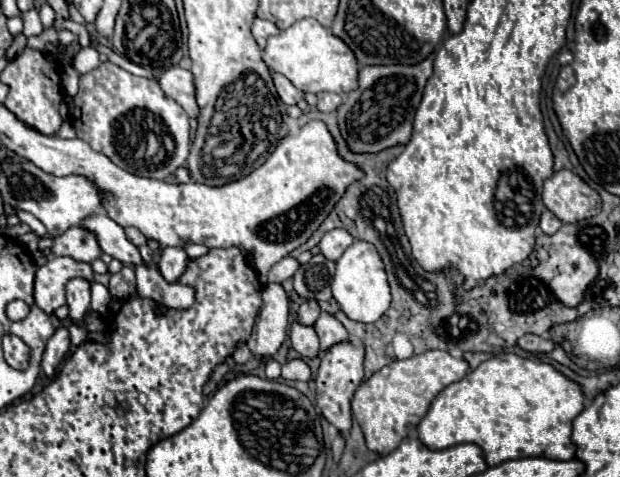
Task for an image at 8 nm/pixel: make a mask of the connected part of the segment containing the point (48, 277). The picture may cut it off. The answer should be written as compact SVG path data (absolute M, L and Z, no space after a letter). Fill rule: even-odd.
M51 257L47 265L35 273L35 305L51 315L55 309L65 305L65 283L73 277L93 281L93 269L89 263L77 263L69 257Z

